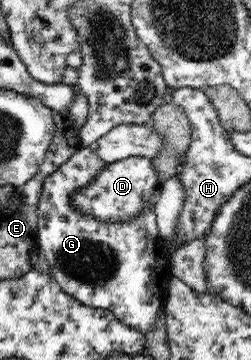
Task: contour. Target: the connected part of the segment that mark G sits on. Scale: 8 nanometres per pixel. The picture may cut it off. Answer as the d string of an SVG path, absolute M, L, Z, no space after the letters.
M83 147L54 173L45 177L36 209L37 243L50 267L51 275L67 295L82 305L112 312L125 325L145 335L158 325L159 312L167 301L168 281L173 277L171 265L165 259L164 241L159 234L155 210L146 208L127 222L102 222L94 216L84 216L70 202L70 193L90 185L106 165L89 147Z

